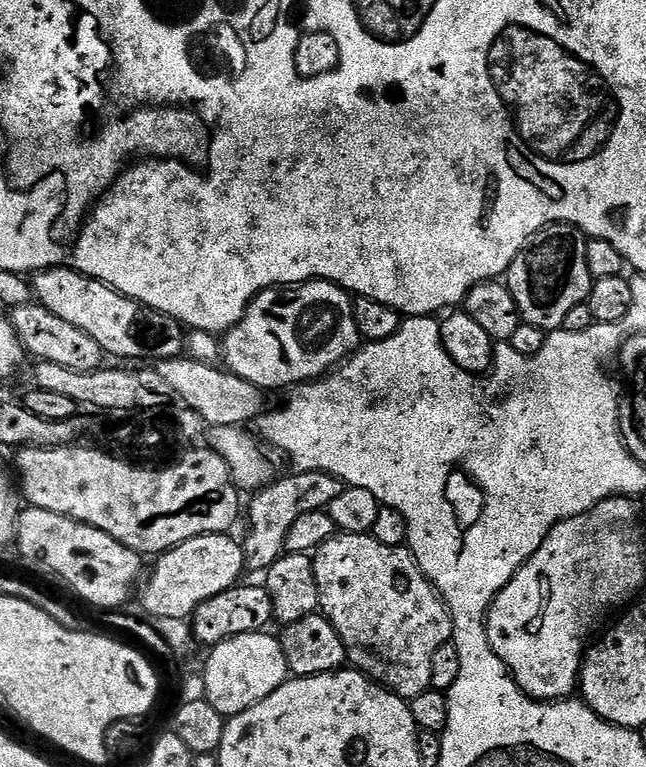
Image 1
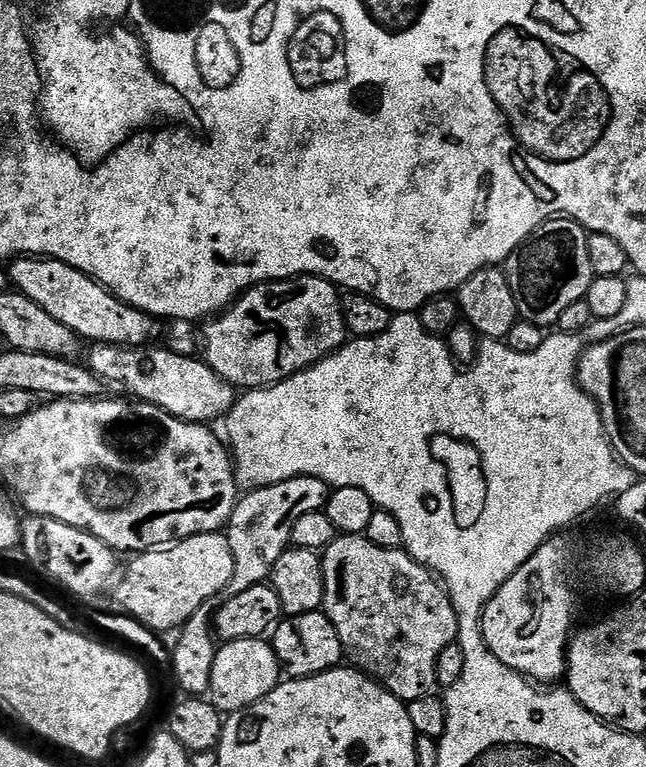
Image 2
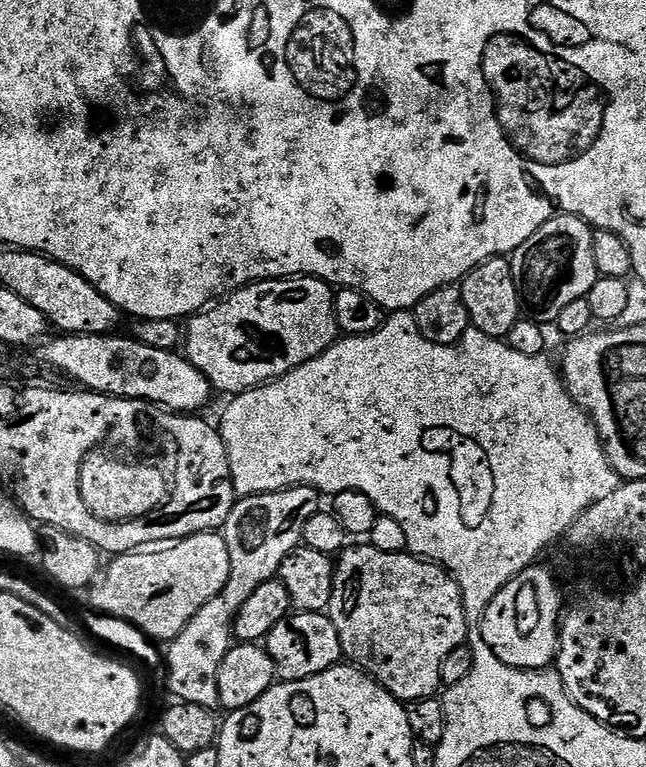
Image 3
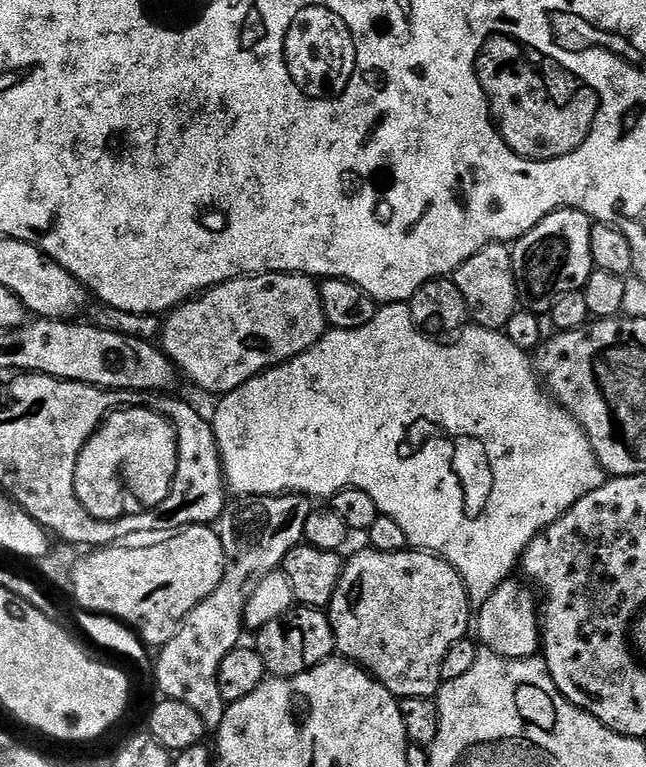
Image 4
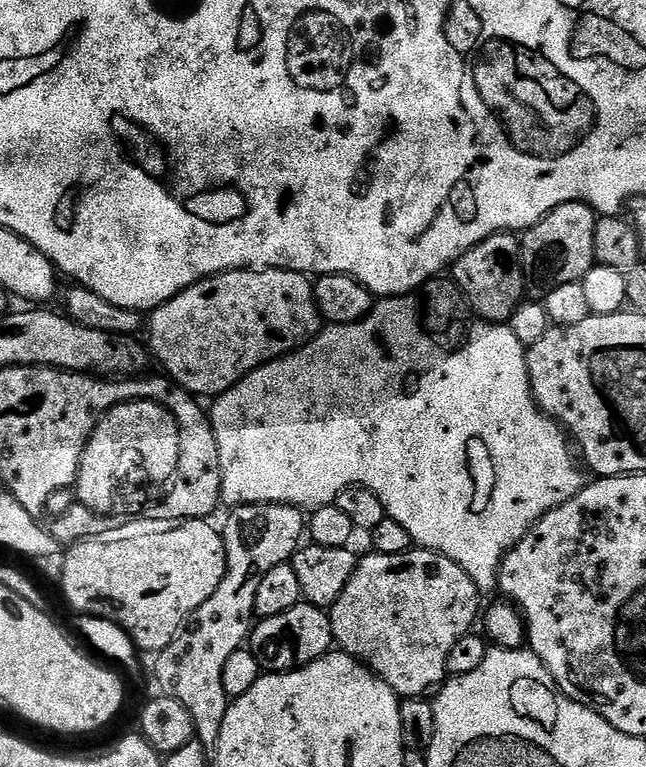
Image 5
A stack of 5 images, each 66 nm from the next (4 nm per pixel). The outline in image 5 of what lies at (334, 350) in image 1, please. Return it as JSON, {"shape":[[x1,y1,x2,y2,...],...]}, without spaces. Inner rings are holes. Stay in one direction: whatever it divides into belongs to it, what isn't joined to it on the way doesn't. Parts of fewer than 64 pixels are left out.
{"shape":[[277,268,221,272,218,276,209,276,170,298,170,302,152,309,146,320,146,347,151,359,155,363,157,360,169,372,165,373,185,392,196,398,215,398,233,388,254,369,295,352,320,331,322,321,312,285,313,281,303,272]]}

